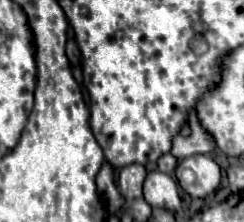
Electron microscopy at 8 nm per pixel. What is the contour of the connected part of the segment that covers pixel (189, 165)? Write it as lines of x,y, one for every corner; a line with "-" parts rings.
194,154
194,156
180,160
180,164
176,168
176,176
178,176
180,182
184,182
182,180
184,170
194,172
194,182
182,186
184,192
188,192
190,196
206,198
206,196
210,196
218,190
218,186
220,186
220,166
214,162
212,156

